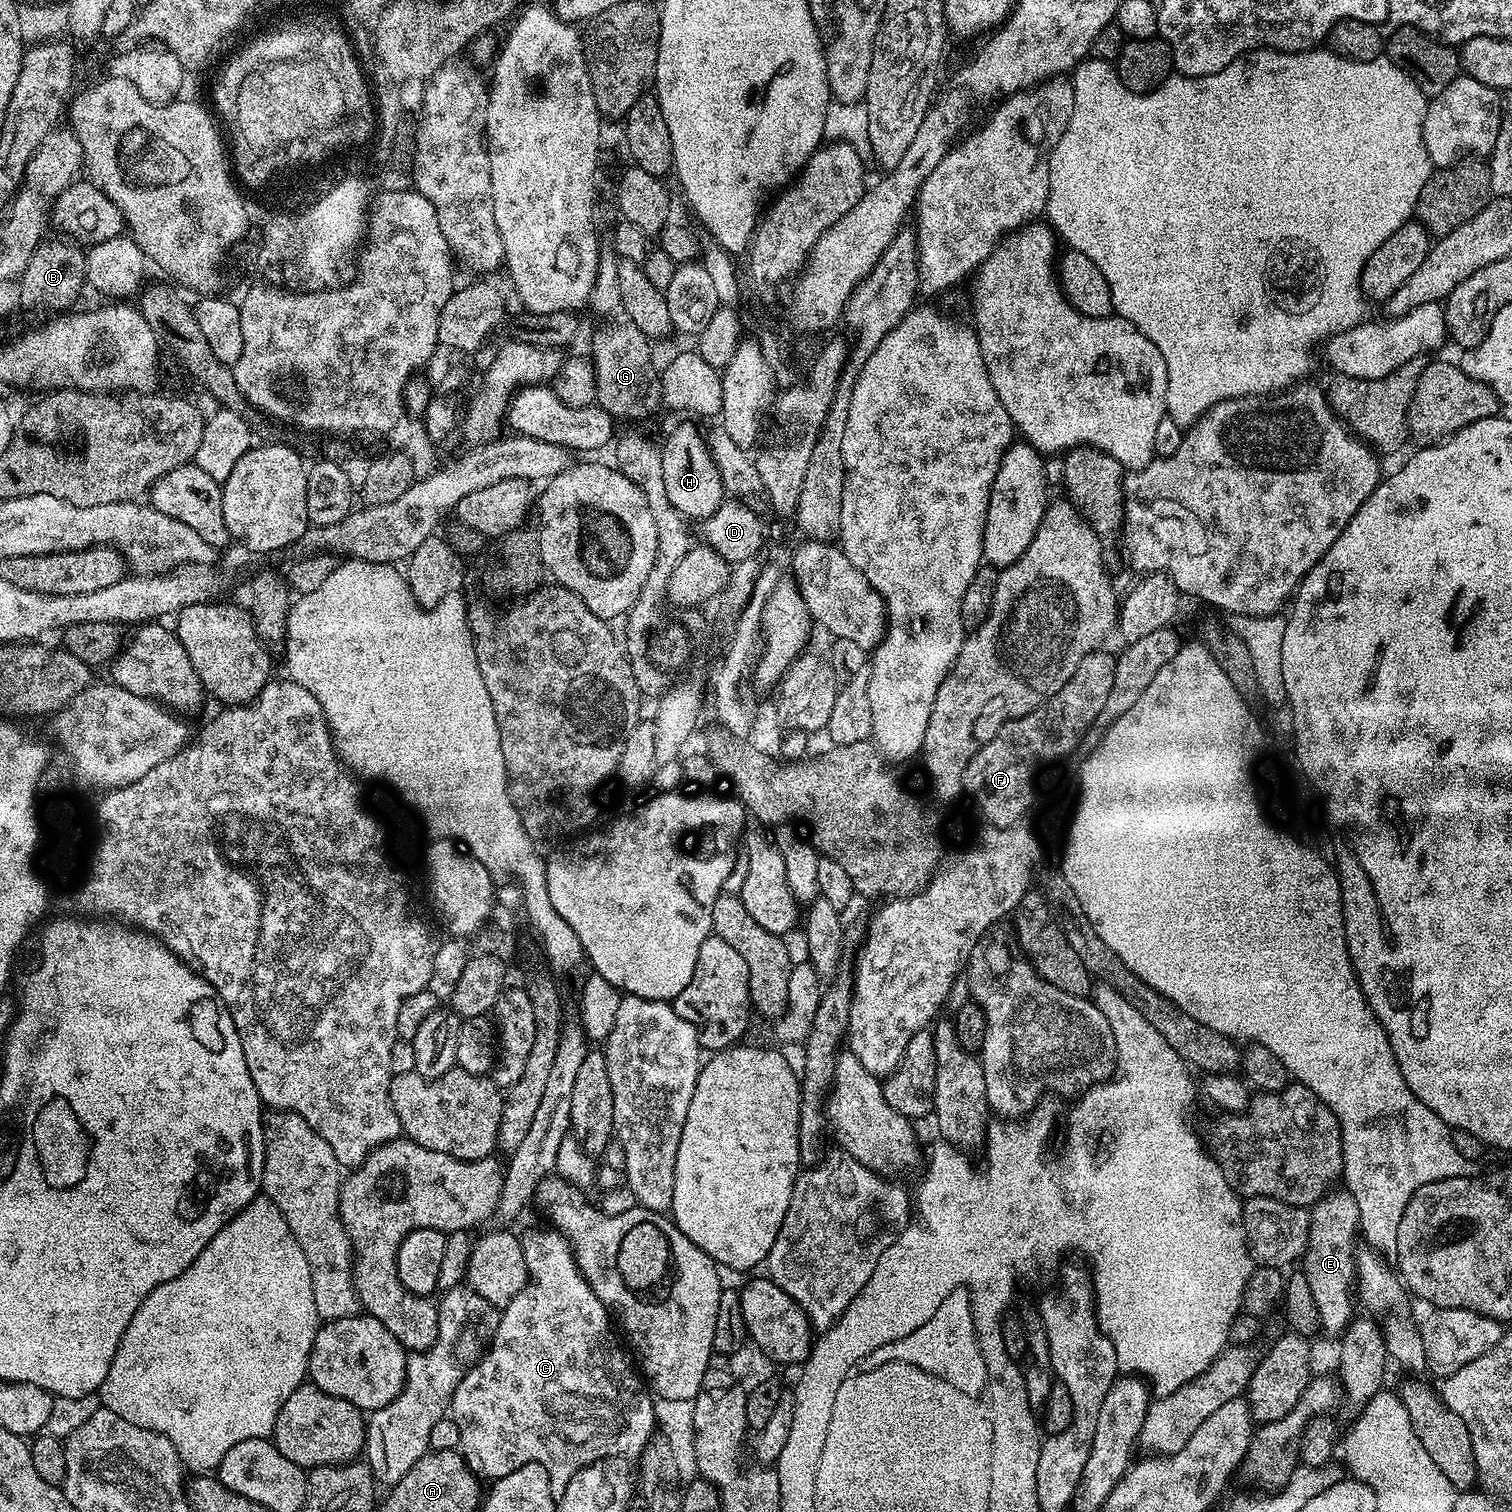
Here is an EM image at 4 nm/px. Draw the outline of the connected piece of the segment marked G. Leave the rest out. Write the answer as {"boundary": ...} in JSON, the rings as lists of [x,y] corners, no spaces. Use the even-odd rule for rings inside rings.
{"boundary":[[[604,246],[594,278],[590,301],[592,308],[592,353],[590,359],[596,368],[596,404],[607,410],[617,421],[644,420],[661,407],[661,377],[652,361],[650,339],[638,330],[634,318],[622,306],[622,289],[618,287],[618,264],[621,257],[615,247]]]}

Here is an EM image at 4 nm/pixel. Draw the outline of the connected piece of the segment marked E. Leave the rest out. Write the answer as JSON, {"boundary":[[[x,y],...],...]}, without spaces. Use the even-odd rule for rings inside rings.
{"boundary":[[[1336,1190],[1325,1194],[1318,1203],[1311,1205],[1310,1211],[1308,1248],[1302,1257],[1302,1271],[1306,1282],[1310,1282],[1314,1306],[1318,1306],[1321,1329],[1339,1337],[1354,1319],[1352,1300],[1354,1304],[1356,1254],[1360,1231],[1358,1202],[1354,1202],[1347,1190]]]}

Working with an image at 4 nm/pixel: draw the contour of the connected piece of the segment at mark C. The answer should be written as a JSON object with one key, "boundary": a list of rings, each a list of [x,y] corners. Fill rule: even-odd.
{"boundary":[[[544,1226],[541,1232],[523,1233],[520,1245],[528,1267],[528,1284],[499,1313],[500,1325],[497,1326],[496,1333],[492,1336],[492,1345],[489,1348],[487,1345],[486,1351],[477,1360],[476,1365],[464,1375],[462,1382],[458,1382],[458,1386],[452,1395],[452,1407],[450,1409],[451,1420],[460,1428],[460,1448],[466,1453],[469,1468],[479,1473],[481,1477],[488,1476],[489,1481],[501,1480],[506,1474],[518,1470],[518,1466],[538,1464],[538,1458],[548,1456],[548,1450],[556,1448],[558,1446],[556,1442],[560,1442],[556,1426],[558,1426],[558,1418],[562,1418],[562,1416],[554,1416],[556,1410],[562,1410],[562,1406],[568,1406],[568,1402],[572,1402],[572,1394],[576,1392],[576,1386],[592,1386],[592,1380],[598,1382],[598,1378],[600,1378],[598,1364],[620,1362],[621,1354],[626,1351],[625,1345],[619,1344],[616,1341],[615,1334],[612,1333],[614,1324],[610,1319],[609,1309],[604,1307],[603,1302],[594,1294],[594,1290],[586,1282],[586,1278],[576,1261],[576,1255],[573,1254],[572,1247],[568,1245],[566,1237],[561,1232]]]}

